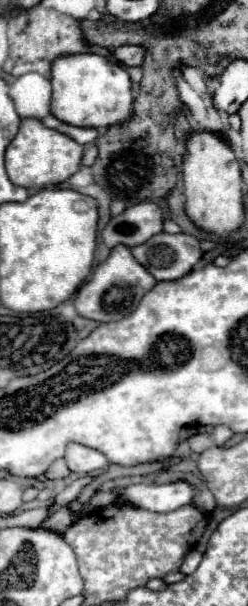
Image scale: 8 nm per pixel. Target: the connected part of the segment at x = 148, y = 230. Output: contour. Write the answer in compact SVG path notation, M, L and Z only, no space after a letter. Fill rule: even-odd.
M143 201L127 207L121 215L111 217L101 237L113 249L115 245L135 247L163 231L163 211L153 201Z

